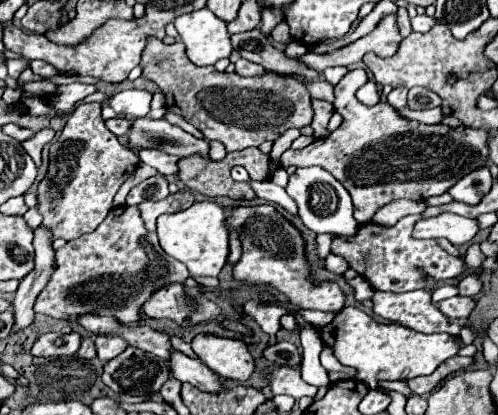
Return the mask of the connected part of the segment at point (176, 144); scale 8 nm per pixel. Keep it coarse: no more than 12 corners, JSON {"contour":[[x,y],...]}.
{"contour":[[136,119],[132,149],[208,157],[208,143],[166,119]]}

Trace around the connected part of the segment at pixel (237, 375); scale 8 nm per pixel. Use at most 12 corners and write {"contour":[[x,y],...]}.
{"contour":[[196,335],[192,349],[224,379],[248,381],[254,359],[240,339]]}

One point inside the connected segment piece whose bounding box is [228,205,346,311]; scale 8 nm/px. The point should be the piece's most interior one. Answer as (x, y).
(273, 255)

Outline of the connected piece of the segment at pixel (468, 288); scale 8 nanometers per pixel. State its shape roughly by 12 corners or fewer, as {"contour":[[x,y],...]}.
{"contour":[[476,275],[460,279],[460,295],[474,297],[482,289]]}

